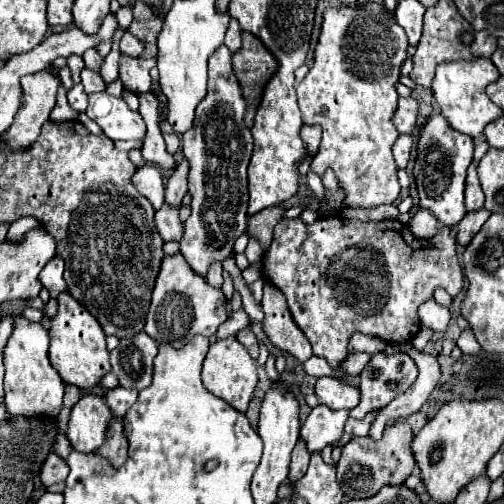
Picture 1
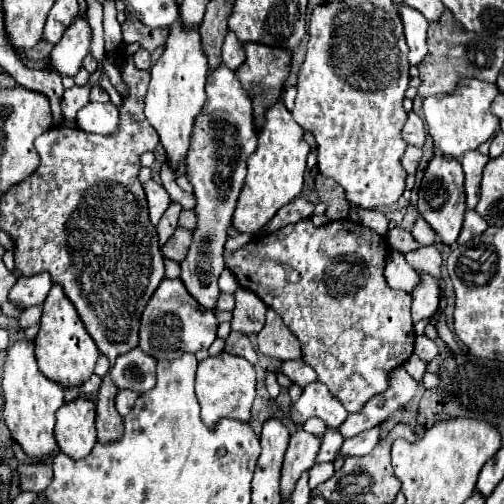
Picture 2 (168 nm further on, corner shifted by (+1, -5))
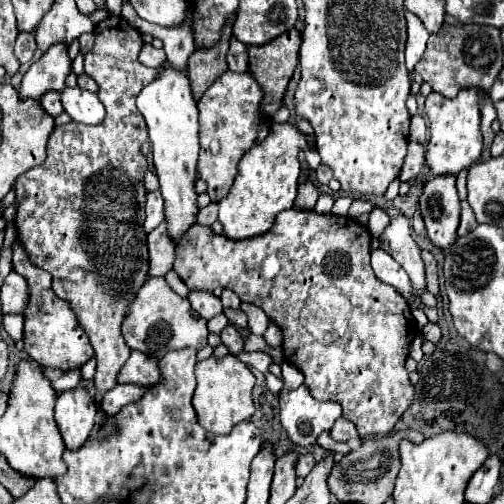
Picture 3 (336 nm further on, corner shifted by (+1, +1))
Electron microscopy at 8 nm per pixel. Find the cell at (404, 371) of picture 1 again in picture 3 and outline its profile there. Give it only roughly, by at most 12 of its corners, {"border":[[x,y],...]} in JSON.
{"border":[[341,417],[331,429],[333,441],[357,437],[349,419]]}

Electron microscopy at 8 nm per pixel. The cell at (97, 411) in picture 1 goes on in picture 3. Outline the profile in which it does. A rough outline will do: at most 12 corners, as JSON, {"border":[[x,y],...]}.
{"border":[[83,387],[57,397],[55,421],[67,449],[87,441],[97,405]]}

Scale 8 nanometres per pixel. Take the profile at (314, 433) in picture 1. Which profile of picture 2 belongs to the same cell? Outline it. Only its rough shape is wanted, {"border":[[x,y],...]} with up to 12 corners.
{"border":[[299,429],[291,435],[281,497],[293,493],[301,473],[315,465],[321,437]]}

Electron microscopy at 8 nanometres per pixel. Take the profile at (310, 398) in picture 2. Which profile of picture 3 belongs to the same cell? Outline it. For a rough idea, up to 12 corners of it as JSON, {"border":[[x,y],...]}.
{"border":[[301,385],[281,391],[281,427],[313,445],[341,417],[335,401],[317,401]]}

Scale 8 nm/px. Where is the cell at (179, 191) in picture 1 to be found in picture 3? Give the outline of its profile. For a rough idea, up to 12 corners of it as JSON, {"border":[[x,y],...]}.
{"border":[[161,223],[147,235],[149,277],[163,277],[175,247]]}

